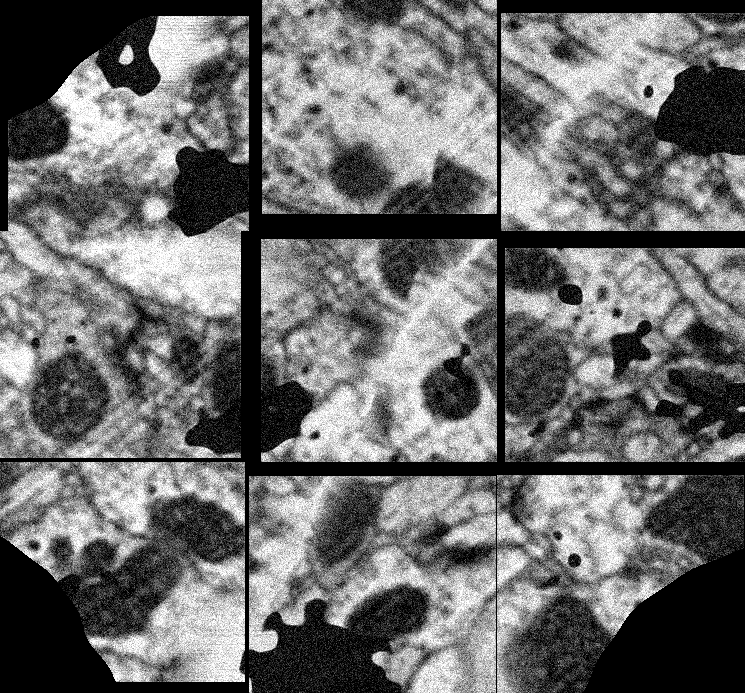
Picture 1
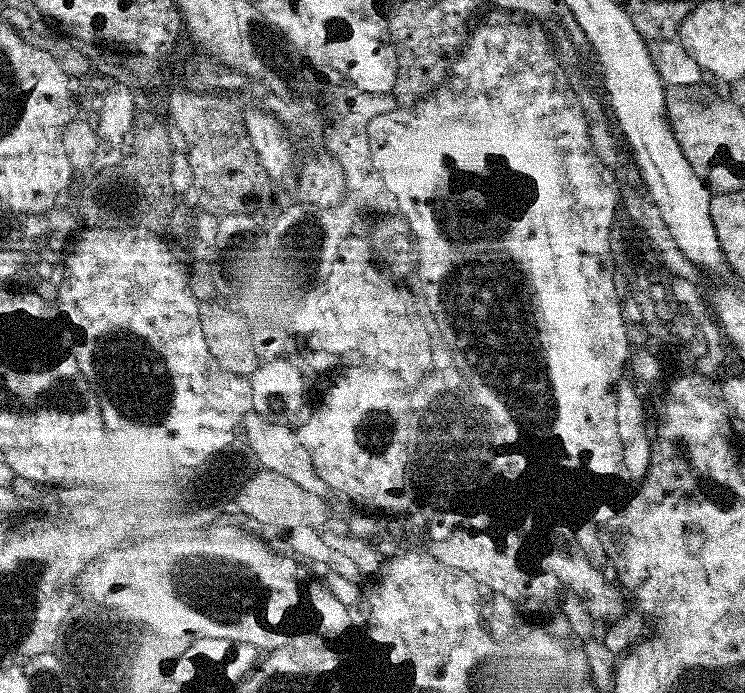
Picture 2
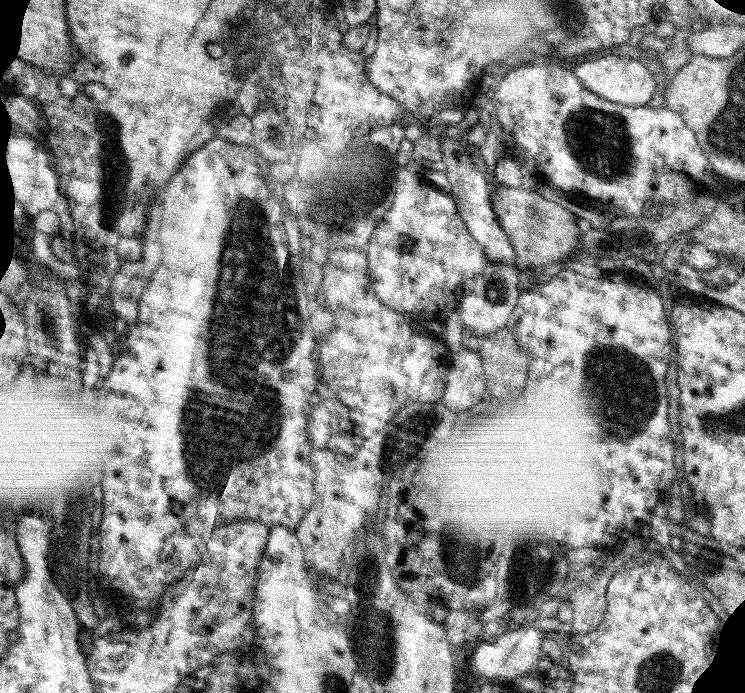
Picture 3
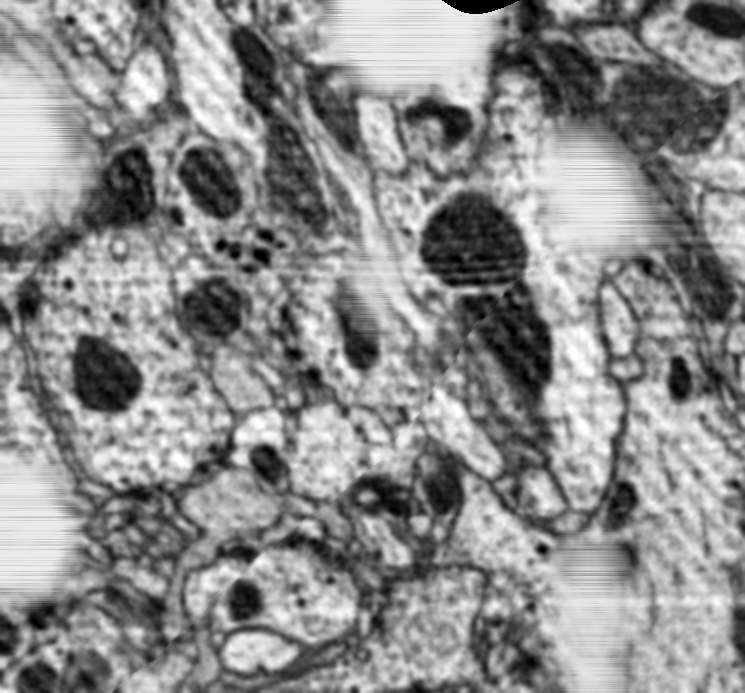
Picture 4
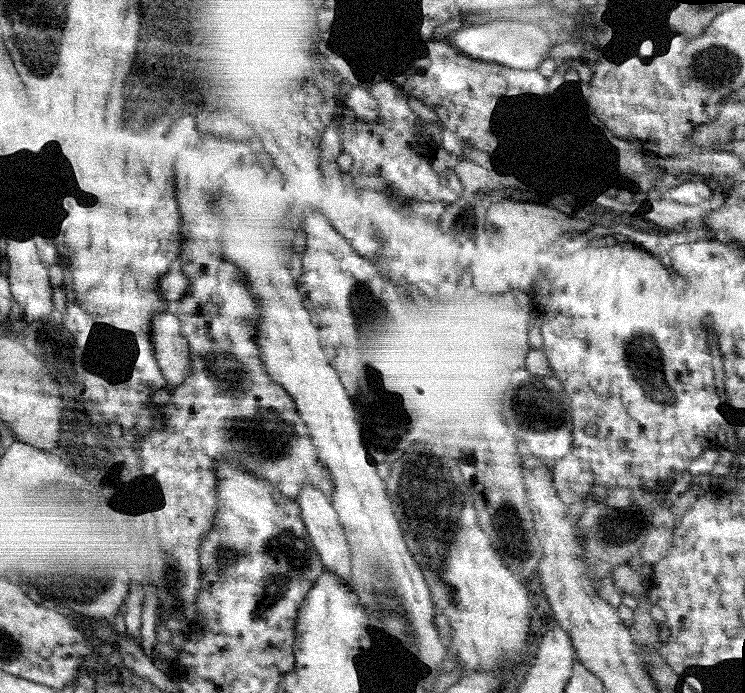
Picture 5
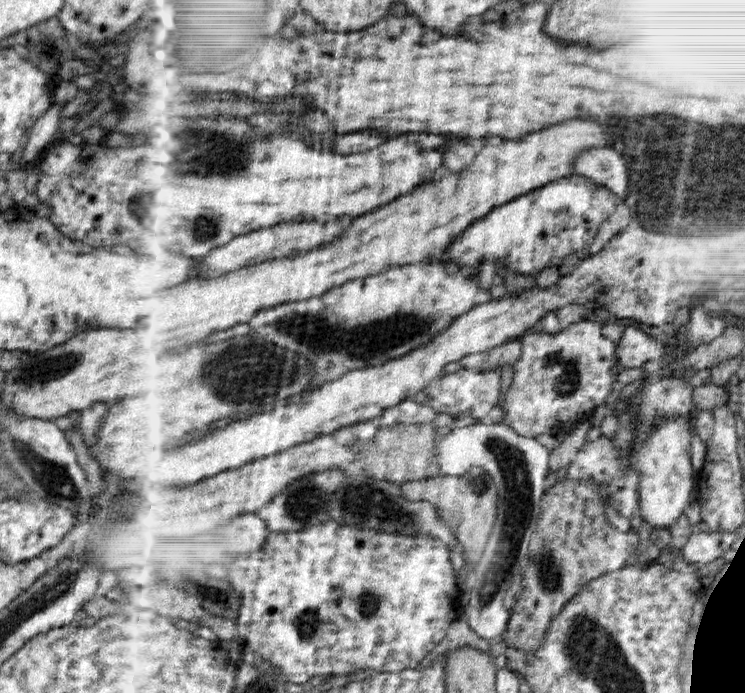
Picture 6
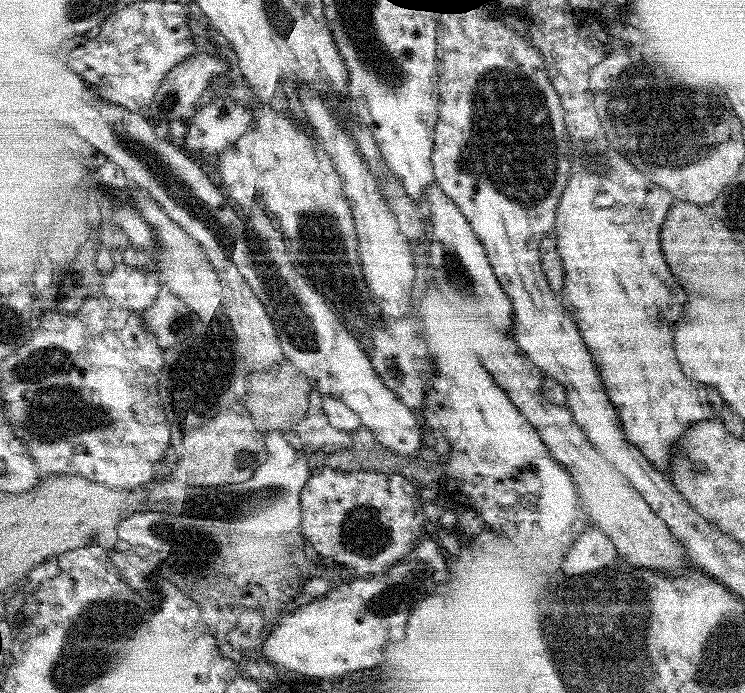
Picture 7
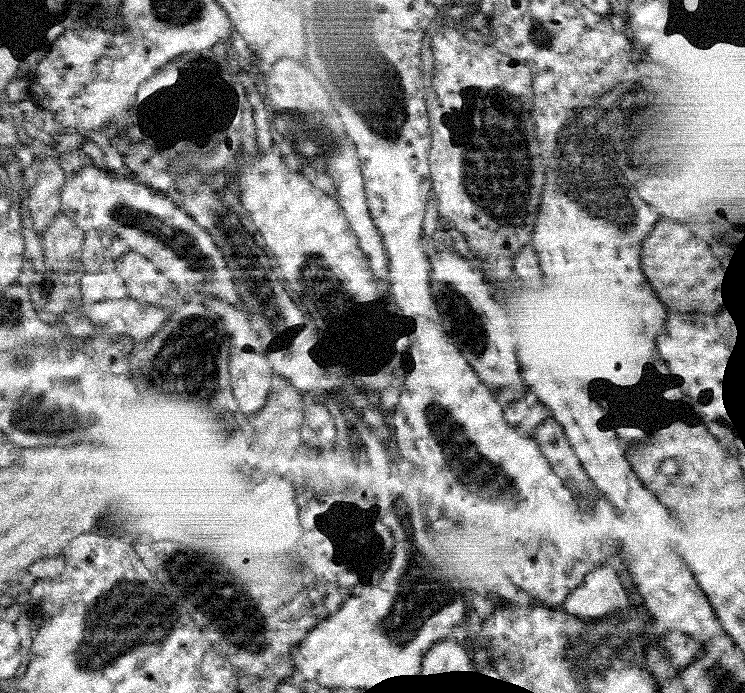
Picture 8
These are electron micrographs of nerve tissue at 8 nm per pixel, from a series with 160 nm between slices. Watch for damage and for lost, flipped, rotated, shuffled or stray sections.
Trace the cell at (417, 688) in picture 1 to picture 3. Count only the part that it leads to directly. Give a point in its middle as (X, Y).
(625, 81)

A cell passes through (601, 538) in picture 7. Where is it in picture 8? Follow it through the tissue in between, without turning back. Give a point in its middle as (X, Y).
(602, 595)

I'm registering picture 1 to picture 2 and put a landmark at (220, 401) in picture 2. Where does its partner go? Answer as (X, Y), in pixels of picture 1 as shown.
(271, 522)

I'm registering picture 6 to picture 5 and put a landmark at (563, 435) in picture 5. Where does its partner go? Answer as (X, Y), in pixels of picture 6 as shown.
(275, 510)

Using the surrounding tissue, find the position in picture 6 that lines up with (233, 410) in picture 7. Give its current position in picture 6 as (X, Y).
(423, 492)

